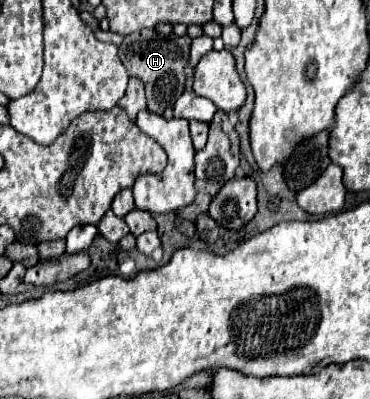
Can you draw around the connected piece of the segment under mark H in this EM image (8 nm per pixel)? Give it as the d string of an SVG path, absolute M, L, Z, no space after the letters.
M132 33L126 35L120 45L120 61L124 63L128 75L138 77L146 85L146 99L148 109L156 115L162 115L166 107L174 105L174 99L182 95L186 83L186 65L188 65L188 51L190 43L188 37L174 37L174 35L148 35L148 33Z

